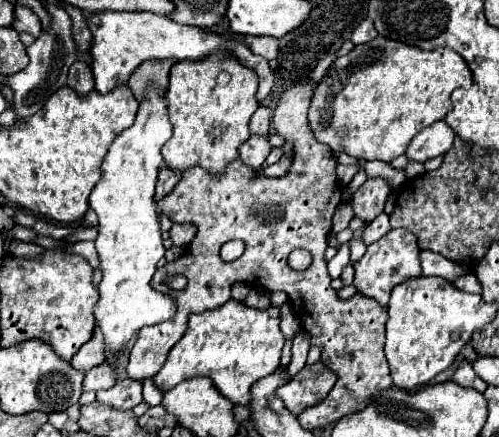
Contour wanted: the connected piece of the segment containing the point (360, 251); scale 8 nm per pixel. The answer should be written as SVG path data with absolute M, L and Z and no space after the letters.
M357 230L355 234L353 234L353 238L349 240L349 244L351 244L351 262L357 262L363 254L365 254L365 244L363 244L363 240L361 240L361 230Z

